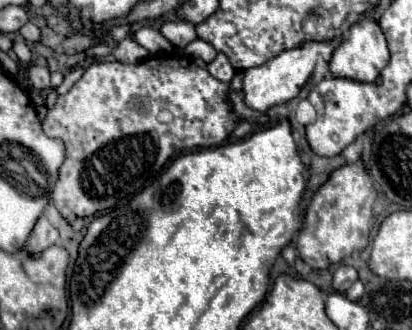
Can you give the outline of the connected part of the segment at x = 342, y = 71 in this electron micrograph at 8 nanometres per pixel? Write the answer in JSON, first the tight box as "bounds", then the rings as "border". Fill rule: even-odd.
{"bounds":[329,16,391,82],"border":[[[363,16],[357,24],[353,24],[349,28],[349,38],[345,38],[333,50],[333,56],[329,60],[329,66],[331,66],[331,74],[333,76],[343,76],[343,78],[359,80],[359,82],[375,82],[377,76],[379,76],[379,72],[389,62],[389,58],[391,58],[391,54],[389,54],[387,40],[385,40],[385,34],[383,34],[381,26],[377,24],[375,18]]]}

